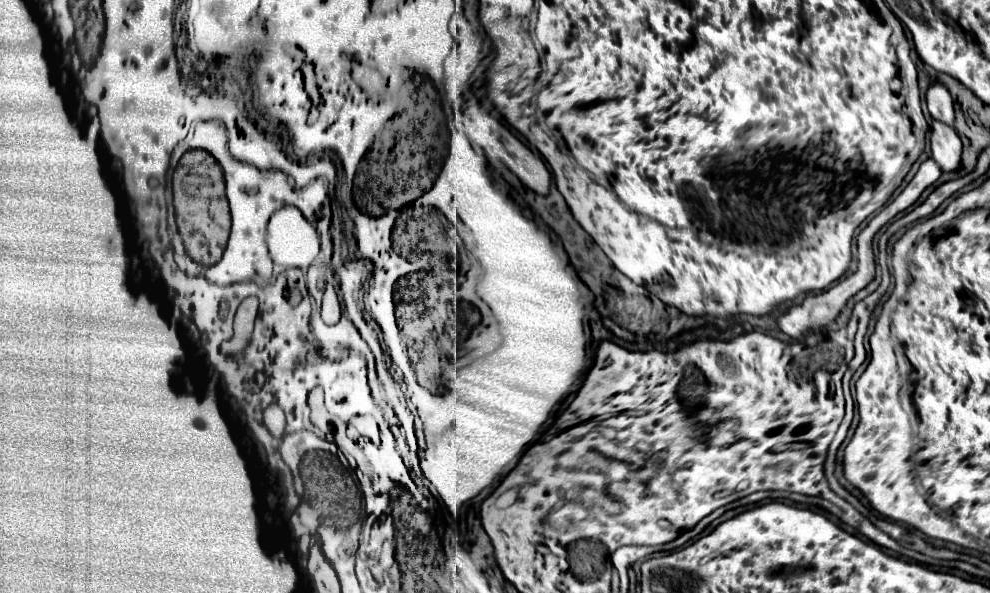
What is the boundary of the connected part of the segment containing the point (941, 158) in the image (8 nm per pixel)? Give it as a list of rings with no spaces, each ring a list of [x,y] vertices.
[[[933,120],[931,124],[931,154],[933,160],[943,168],[943,172],[951,172],[955,168],[959,168],[959,154],[961,154],[961,140],[957,136],[957,132],[939,122]]]

